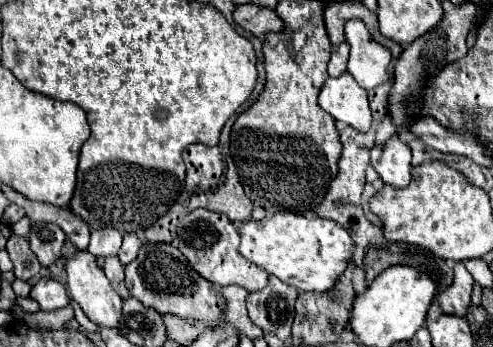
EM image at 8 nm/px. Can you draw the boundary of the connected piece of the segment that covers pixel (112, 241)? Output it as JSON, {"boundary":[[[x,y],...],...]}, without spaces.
{"boundary":[[[103,228],[103,230],[93,230],[91,232],[91,244],[89,244],[89,252],[93,256],[117,256],[119,248],[121,248],[121,232],[113,230],[113,228]]]}

